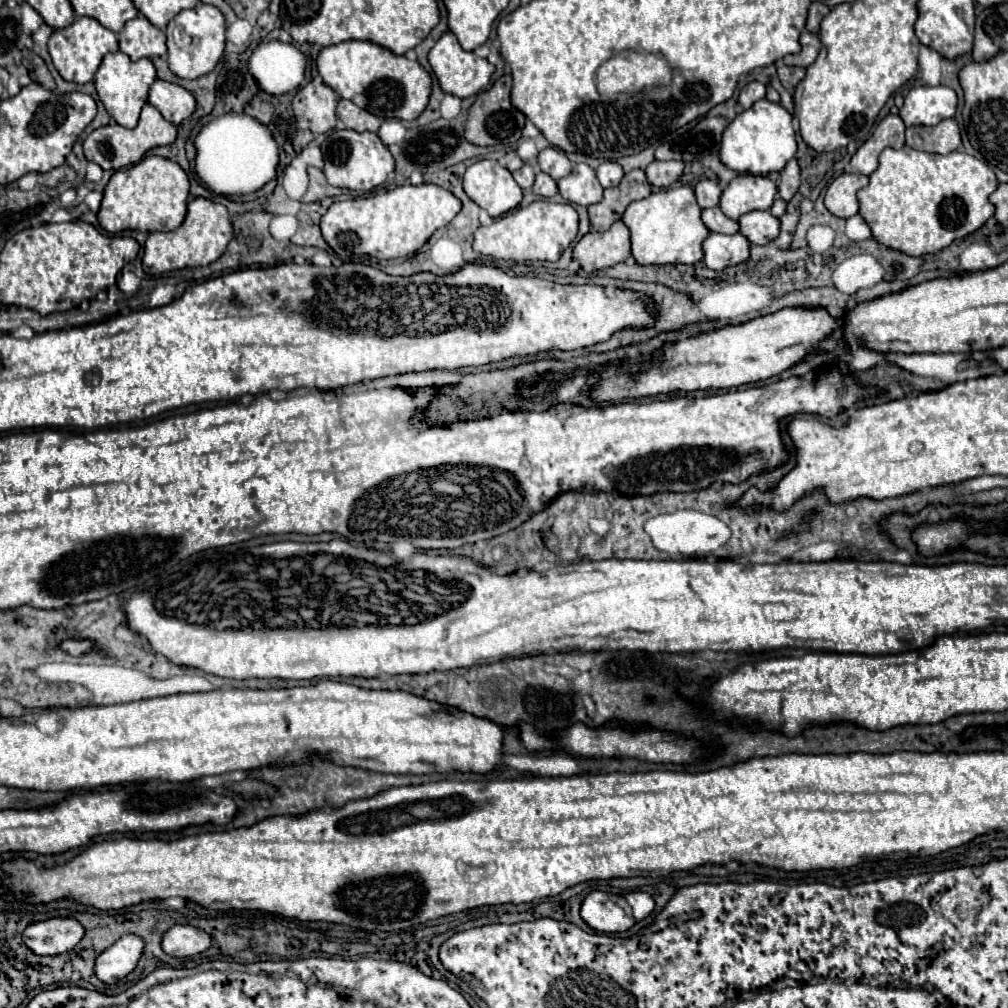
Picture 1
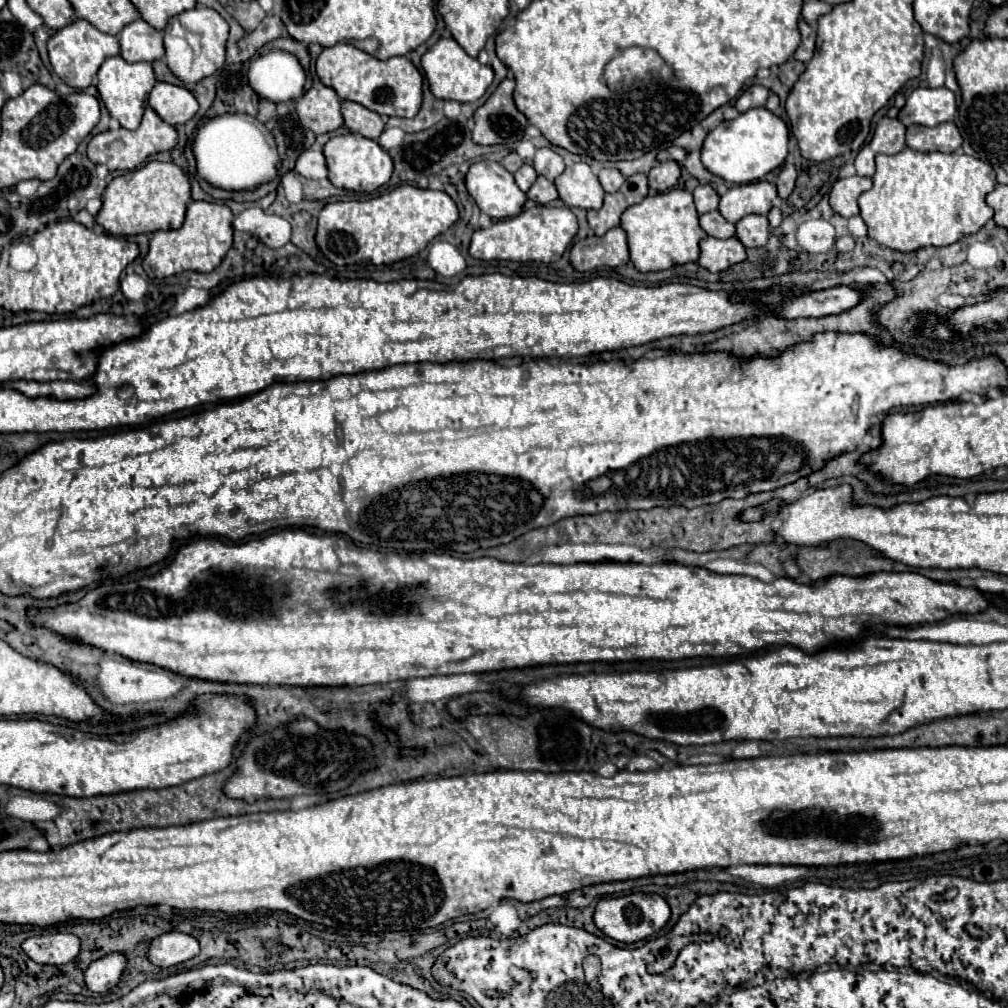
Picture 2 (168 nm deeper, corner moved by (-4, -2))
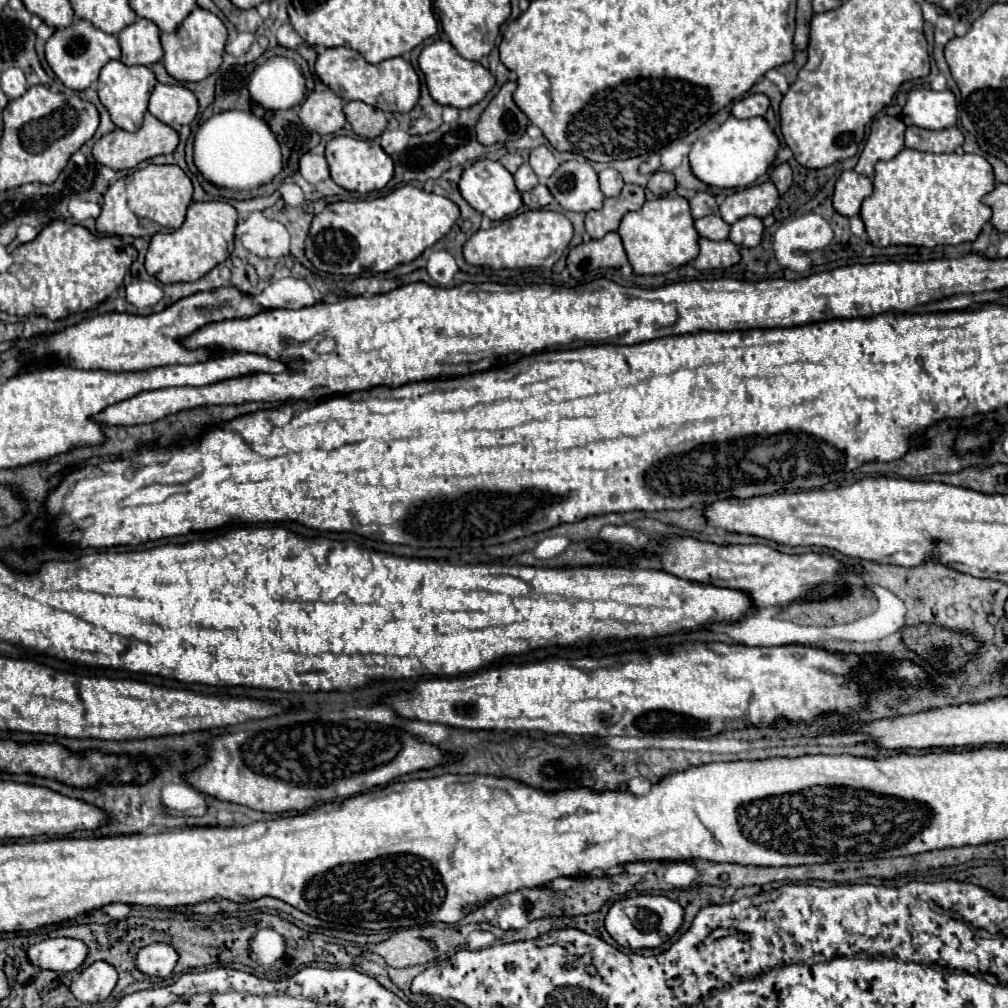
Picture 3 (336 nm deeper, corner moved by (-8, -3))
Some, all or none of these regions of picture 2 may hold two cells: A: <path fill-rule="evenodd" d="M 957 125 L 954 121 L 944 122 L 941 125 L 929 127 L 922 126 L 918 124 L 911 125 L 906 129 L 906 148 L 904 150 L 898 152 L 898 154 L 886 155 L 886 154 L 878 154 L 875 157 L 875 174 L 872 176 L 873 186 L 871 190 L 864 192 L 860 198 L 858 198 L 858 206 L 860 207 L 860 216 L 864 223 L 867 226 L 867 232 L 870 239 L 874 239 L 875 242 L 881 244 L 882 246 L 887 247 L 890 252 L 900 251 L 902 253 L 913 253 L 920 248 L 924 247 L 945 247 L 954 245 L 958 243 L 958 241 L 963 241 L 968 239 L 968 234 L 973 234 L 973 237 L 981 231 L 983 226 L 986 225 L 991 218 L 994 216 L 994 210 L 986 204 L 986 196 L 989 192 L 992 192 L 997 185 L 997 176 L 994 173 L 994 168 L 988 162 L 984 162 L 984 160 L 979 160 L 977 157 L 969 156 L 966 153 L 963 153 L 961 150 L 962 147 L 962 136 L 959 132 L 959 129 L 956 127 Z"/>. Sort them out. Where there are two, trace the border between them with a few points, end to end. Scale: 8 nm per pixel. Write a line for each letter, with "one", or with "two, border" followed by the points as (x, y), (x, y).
A: two, border (906, 147), (919, 151), (950, 152), (960, 150)

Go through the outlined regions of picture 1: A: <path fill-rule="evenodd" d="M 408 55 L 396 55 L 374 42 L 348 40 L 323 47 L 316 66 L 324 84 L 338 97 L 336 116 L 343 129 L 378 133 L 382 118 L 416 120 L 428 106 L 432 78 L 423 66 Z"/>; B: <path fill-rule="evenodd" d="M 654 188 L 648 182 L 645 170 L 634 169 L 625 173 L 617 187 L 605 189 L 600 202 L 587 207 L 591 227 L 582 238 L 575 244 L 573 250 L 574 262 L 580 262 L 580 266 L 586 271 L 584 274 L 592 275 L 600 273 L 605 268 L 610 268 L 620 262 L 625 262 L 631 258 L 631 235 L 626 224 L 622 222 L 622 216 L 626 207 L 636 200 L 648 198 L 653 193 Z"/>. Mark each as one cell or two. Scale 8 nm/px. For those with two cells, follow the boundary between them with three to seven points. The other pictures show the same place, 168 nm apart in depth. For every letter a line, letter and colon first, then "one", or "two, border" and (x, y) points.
A: two, border (341, 99), (350, 99), (360, 107), (381, 118)
B: two, border (621, 219), (618, 219), (608, 229), (603, 231), (592, 228)

